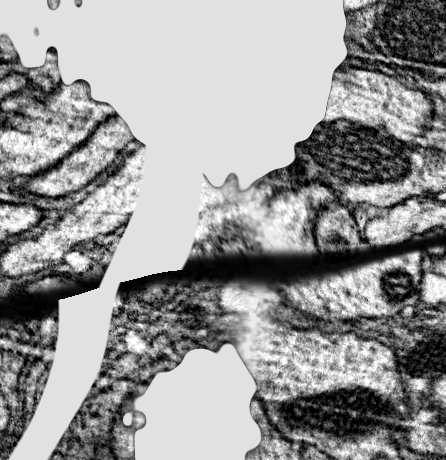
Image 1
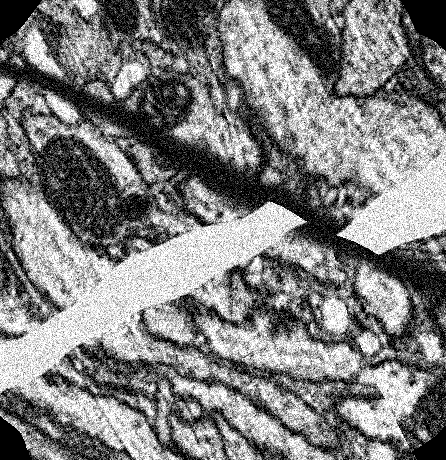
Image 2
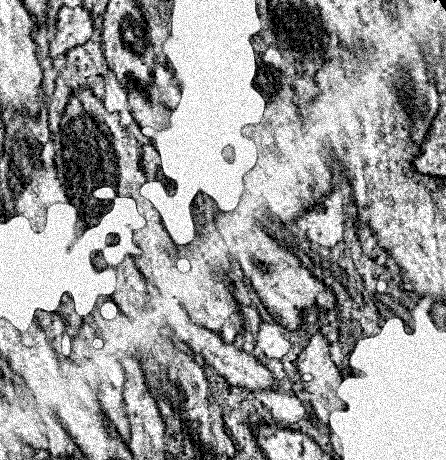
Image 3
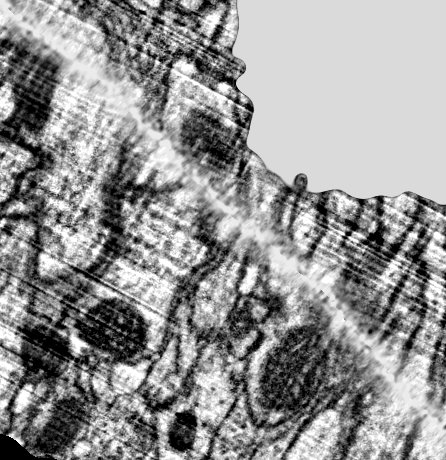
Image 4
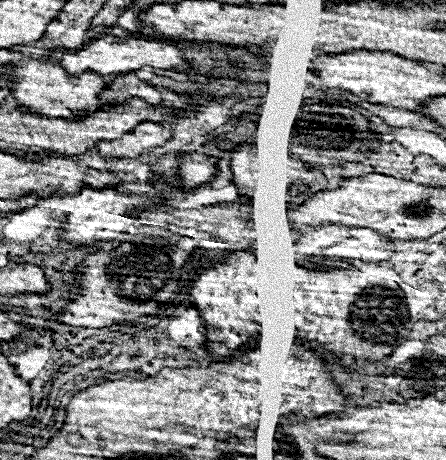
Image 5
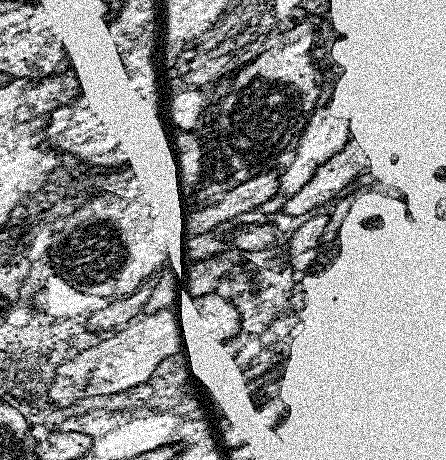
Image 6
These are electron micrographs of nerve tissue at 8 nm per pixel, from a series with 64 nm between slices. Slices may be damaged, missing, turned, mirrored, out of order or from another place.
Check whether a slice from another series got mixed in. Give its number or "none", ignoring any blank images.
none

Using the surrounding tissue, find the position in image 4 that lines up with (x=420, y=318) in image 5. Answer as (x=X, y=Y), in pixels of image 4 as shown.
(x=98, y=364)

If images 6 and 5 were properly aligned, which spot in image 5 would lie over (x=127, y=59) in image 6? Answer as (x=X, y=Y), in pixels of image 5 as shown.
(x=242, y=423)

